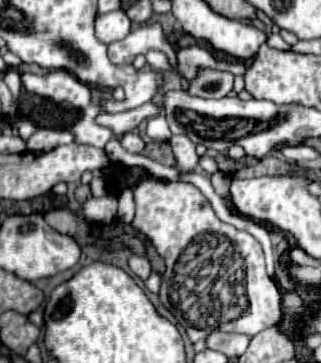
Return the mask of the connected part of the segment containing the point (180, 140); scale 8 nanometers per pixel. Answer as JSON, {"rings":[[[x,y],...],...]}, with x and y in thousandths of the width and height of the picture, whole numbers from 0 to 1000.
{"rings":[[[533,372],[526,394],[545,399],[551,466],[564,466],[564,471],[601,471],[601,460],[620,444],[620,427],[607,421],[601,388],[589,388],[589,377],[576,377],[576,372]]]}

